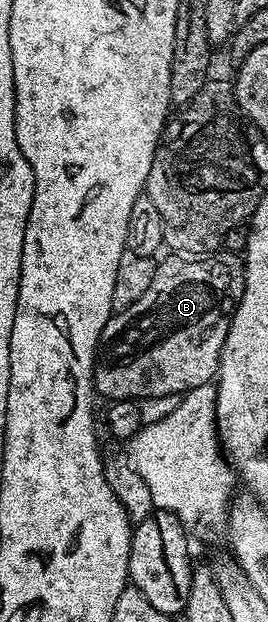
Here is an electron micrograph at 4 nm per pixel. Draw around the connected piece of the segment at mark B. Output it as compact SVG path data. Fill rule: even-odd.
M171 255L168 261L163 261L154 266L151 274L151 282L145 295L133 303L125 311L114 314L105 323L103 334L99 336L99 347L95 350L95 367L93 370L93 389L96 394L107 397L108 402L129 401L132 399L142 399L151 396L163 396L170 393L184 394L191 389L196 389L202 385L210 385L216 380L219 372L219 356L223 350L223 344L227 338L227 332L231 326L231 317L235 313L235 306L239 304L243 294L243 262L235 255L207 255L202 259L184 259L179 255Z

